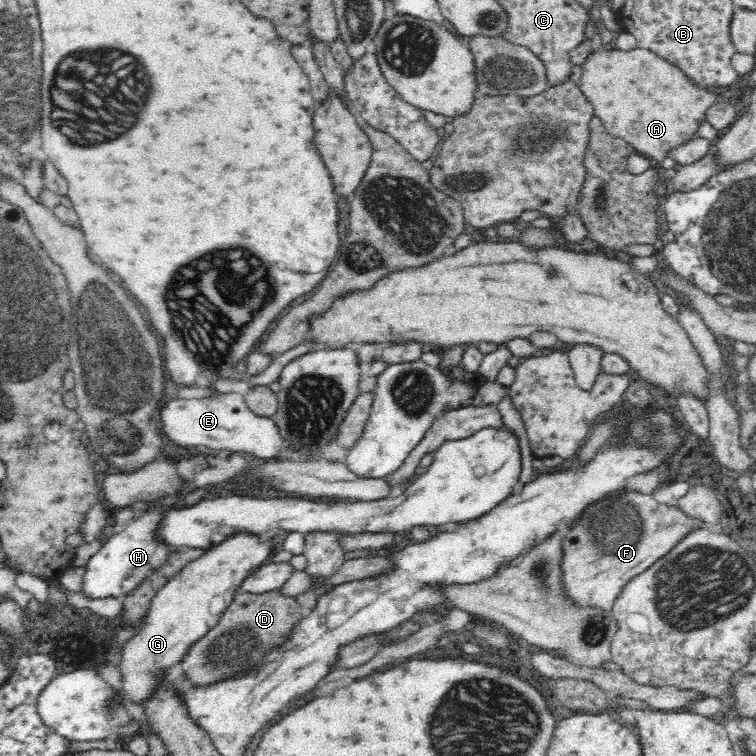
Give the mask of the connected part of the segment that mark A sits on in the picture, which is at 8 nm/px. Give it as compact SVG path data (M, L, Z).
M602 47L599 50L592 50L592 52L589 52L588 56L582 63L582 76L580 76L579 87L580 93L584 95L586 101L592 105L594 116L598 116L598 118L600 118L602 126L606 128L610 136L623 138L634 147L636 153L642 154L648 158L654 158L659 163L668 157L667 152L671 148L677 147L679 144L685 143L686 141L696 137L696 130L698 130L698 126L700 126L700 124L702 124L705 120L704 111L708 107L712 106L712 104L716 104L719 100L715 94L709 92L707 89L700 88L699 86L692 84L680 72L680 70L678 70L675 66L672 66L669 62L666 62L663 58L660 58L657 54L638 47L630 51L624 51L618 48L608 50L607 48Z

